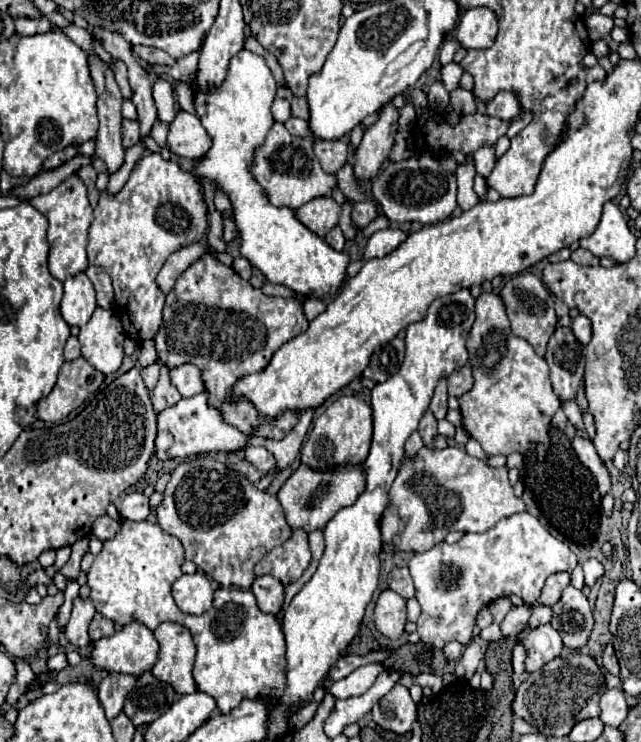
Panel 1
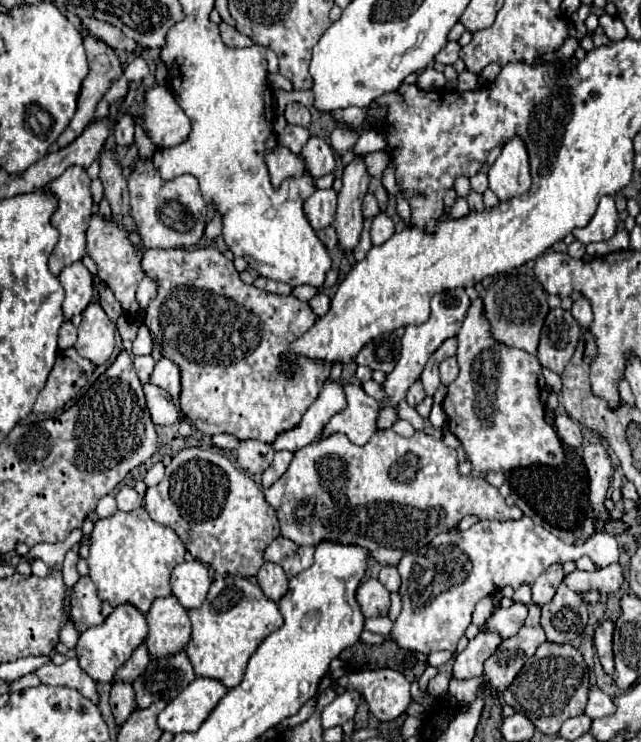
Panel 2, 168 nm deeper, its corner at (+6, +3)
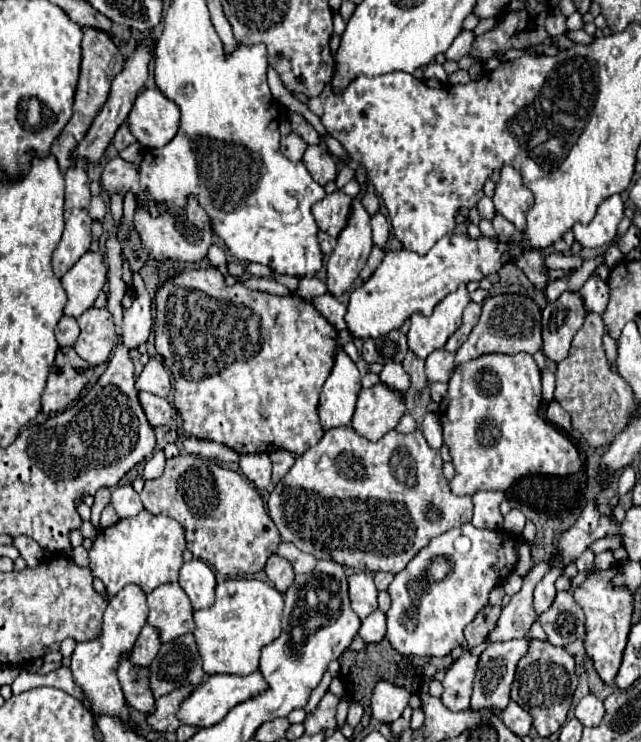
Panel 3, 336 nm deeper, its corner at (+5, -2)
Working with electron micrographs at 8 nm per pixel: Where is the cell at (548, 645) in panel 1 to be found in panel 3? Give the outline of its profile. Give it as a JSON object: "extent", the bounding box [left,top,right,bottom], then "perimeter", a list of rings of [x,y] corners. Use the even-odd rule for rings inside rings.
{"extent":[472,638,528,710],"perimeter":[[[528,638],[494,642],[480,660],[474,678],[472,708],[496,708],[504,710],[510,702],[510,686],[514,682],[516,662],[526,654]]]}

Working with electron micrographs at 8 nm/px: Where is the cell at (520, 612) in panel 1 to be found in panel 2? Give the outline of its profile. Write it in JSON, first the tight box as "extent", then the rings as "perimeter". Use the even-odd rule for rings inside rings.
{"extent":[453,631,503,679],"perimeter":[[[479,631],[465,651],[461,651],[453,663],[453,679],[475,679],[483,675],[485,661],[501,645],[503,637],[495,631]]]}

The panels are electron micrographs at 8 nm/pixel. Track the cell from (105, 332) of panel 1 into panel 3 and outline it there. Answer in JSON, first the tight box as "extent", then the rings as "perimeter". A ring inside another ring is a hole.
{"extent":[74,308,116,366],"perimeter":[[[88,308],[80,318],[80,336],[74,342],[74,350],[92,366],[108,360],[110,350],[116,344],[114,318],[108,308]]]}

